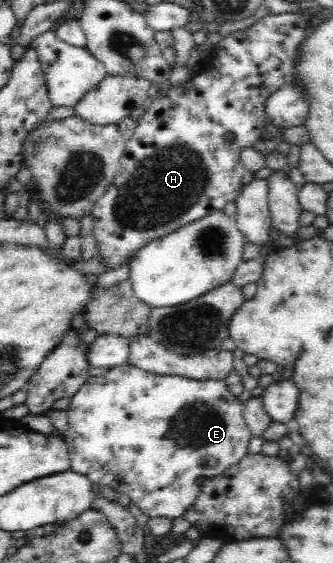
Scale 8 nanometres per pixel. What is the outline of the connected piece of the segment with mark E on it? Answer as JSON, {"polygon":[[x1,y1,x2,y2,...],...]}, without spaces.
{"polygon":[[124,363,122,366,109,369,103,376,90,377,88,382,83,384,80,390,73,396,71,404,67,409,68,429,62,434,69,450,70,470,86,476,94,484,109,486,112,490,120,492,120,494,126,494,130,498,131,504,137,506,144,514,151,518,164,516,174,519,178,518,178,516,182,517,182,514,194,504,200,490,201,480,204,480,206,477,216,477,223,474,224,470,228,470,228,468,234,466,236,462,240,462,240,459,247,455,246,449,253,436,250,434,245,419,242,417,243,404,237,400,237,396,232,393,232,390,228,390,224,381,197,381,196,379,184,378,178,375,154,374]]}

